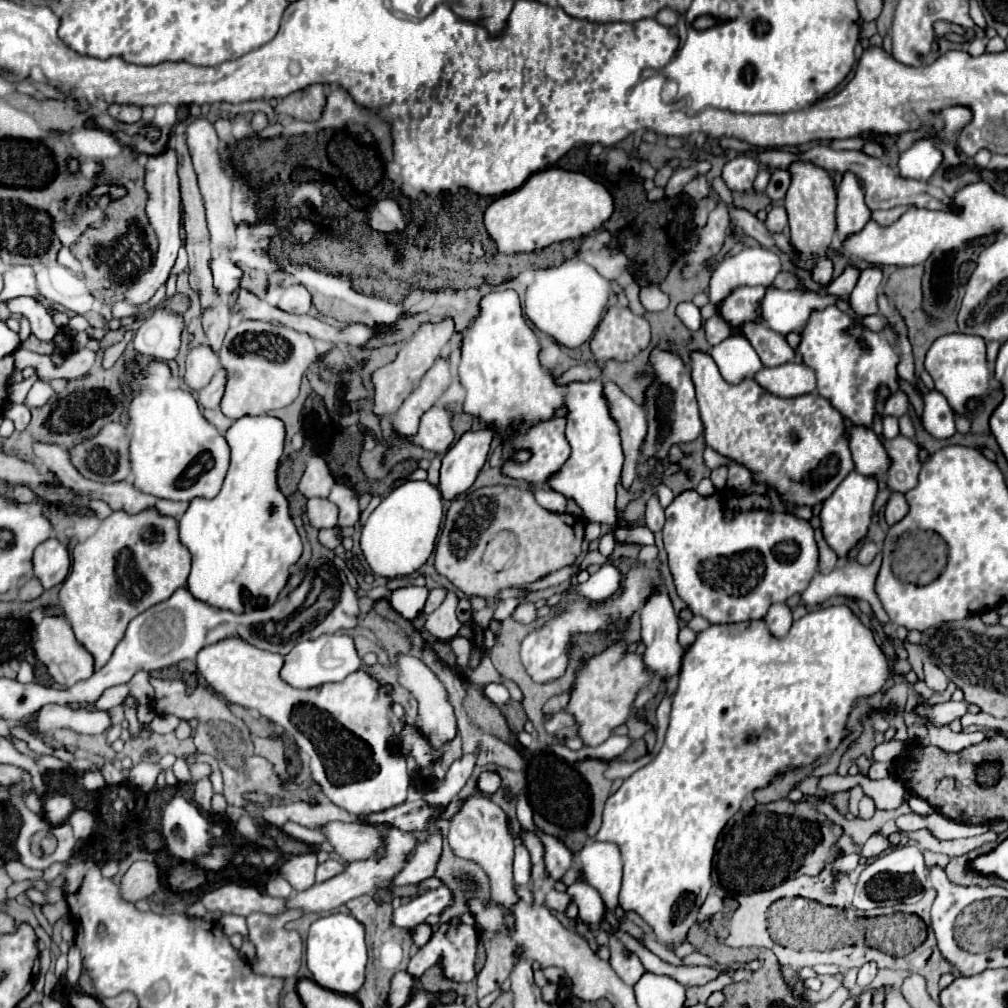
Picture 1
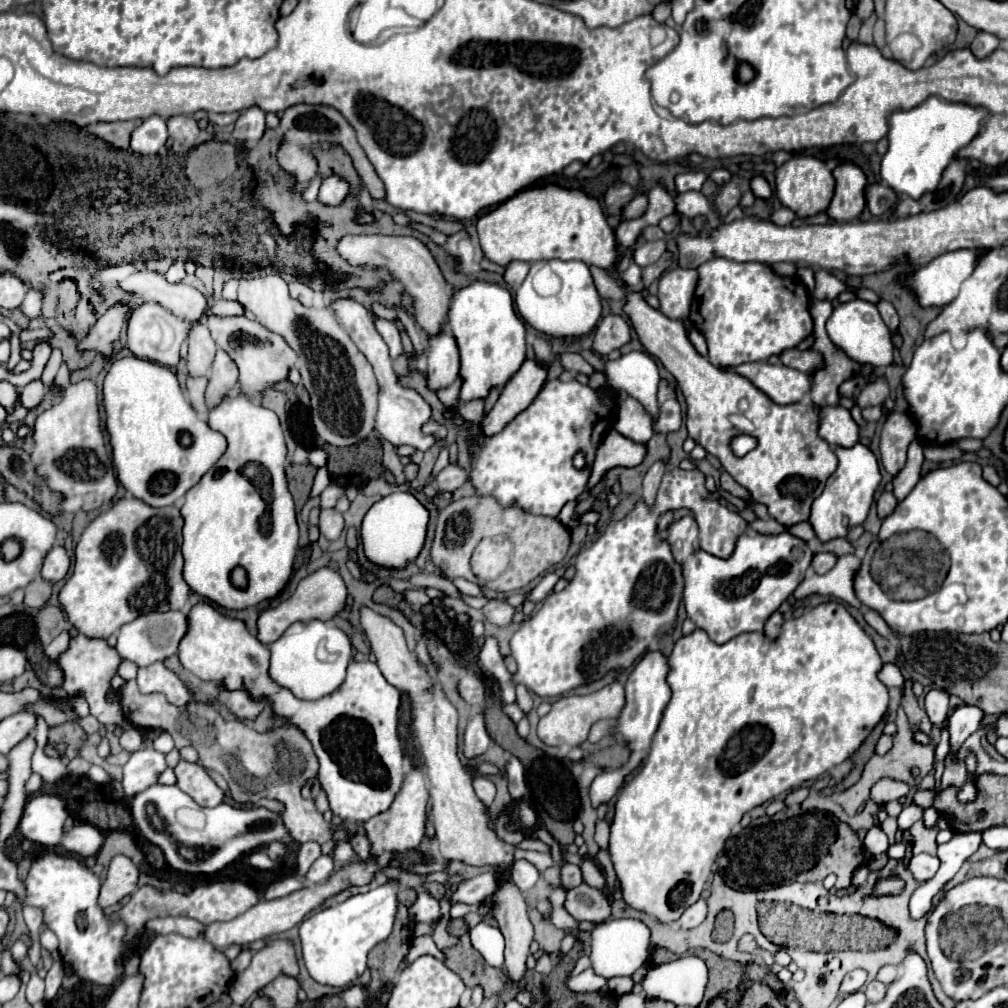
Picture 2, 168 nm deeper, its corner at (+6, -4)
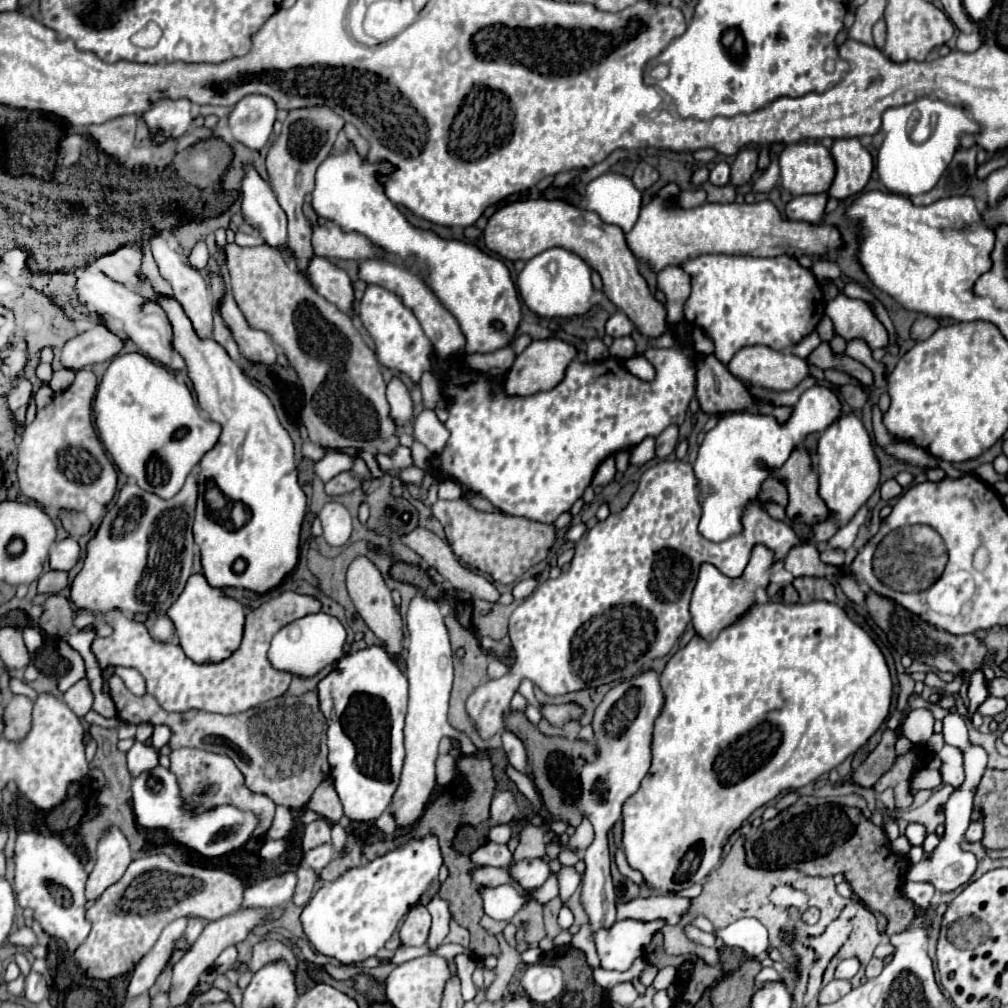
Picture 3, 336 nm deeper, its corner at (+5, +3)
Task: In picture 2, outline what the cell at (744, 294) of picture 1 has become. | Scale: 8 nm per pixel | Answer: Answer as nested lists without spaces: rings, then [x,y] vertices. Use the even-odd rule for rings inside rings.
[[[714,258],[698,268],[700,280],[696,286],[690,320],[704,334],[710,350],[710,362],[716,366],[736,368],[746,362],[764,362],[770,356],[778,356],[782,350],[794,348],[806,336],[812,334],[812,318],[808,312],[808,292],[796,278],[776,276],[770,266],[756,262],[734,262]]]

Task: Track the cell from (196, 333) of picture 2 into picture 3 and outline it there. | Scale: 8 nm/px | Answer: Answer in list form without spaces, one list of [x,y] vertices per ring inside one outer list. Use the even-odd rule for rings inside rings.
[[[161,233],[151,235],[149,237],[149,245],[151,245],[151,251],[153,251],[153,257],[157,261],[157,267],[159,267],[161,277],[173,287],[173,297],[183,305],[183,309],[185,309],[187,317],[191,319],[197,335],[199,337],[211,337],[213,335],[213,301],[211,301],[209,289],[207,289],[205,277],[197,269],[193,269],[183,259],[183,255],[179,255],[175,249],[171,249],[169,243],[163,239]]]

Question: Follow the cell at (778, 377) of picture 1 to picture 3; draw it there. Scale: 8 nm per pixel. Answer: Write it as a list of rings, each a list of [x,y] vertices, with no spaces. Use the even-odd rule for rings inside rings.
[[[749,345],[739,349],[733,359],[727,363],[727,369],[731,371],[733,377],[737,377],[743,383],[755,385],[755,387],[765,387],[765,389],[775,389],[775,391],[789,391],[793,387],[797,387],[807,375],[809,375],[809,367],[803,359],[799,359],[797,355],[785,355],[779,353],[775,349],[769,349],[767,345]]]

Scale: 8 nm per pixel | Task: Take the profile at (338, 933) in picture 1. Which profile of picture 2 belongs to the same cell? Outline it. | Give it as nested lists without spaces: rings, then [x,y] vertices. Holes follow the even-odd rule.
[[[394,880],[392,884],[378,886],[366,894],[358,894],[348,898],[342,904],[332,908],[320,910],[308,916],[300,924],[300,940],[302,940],[302,954],[308,974],[324,984],[334,988],[350,986],[364,970],[366,970],[366,956],[372,946],[386,940],[392,932],[394,916],[396,916],[396,892],[400,890],[400,882]]]

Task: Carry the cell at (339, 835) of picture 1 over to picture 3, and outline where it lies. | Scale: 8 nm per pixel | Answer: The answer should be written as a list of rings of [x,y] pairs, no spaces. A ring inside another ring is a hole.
[[[111,675],[107,683],[109,683],[109,693],[117,707],[117,717],[121,721],[133,725],[139,725],[143,721],[151,725],[167,725],[171,729],[171,739],[169,739],[171,749],[197,747],[197,749],[219,751],[229,755],[237,763],[241,773],[245,773],[249,789],[265,793],[275,801],[275,805],[307,803],[309,797],[303,795],[299,797],[297,793],[313,793],[317,785],[329,775],[327,721],[319,711],[317,689],[311,689],[299,697],[293,695],[275,697],[243,713],[217,715],[207,711],[167,713],[157,705],[155,697],[133,695],[125,687],[121,677]],[[231,747],[239,749],[243,755],[231,755]]]

